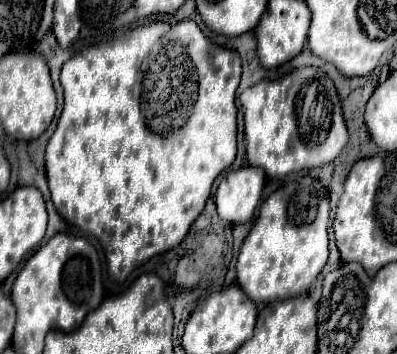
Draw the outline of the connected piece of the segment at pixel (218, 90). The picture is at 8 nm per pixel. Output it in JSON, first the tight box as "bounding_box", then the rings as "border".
{"bounding_box":[45,19,241,281],"border":[[[191,19],[179,21],[179,23],[161,23],[159,21],[159,23],[135,27],[133,31],[127,31],[107,43],[99,43],[99,45],[81,49],[63,65],[61,85],[65,91],[65,107],[59,117],[55,133],[47,143],[47,151],[45,151],[45,171],[47,171],[51,201],[57,209],[57,213],[65,221],[95,235],[103,243],[103,249],[107,255],[109,277],[125,281],[127,275],[143,261],[177,247],[183,241],[183,237],[187,235],[191,223],[201,215],[215,177],[235,161],[235,153],[237,153],[235,91],[239,85],[239,77],[241,77],[239,53],[213,45]]]}

